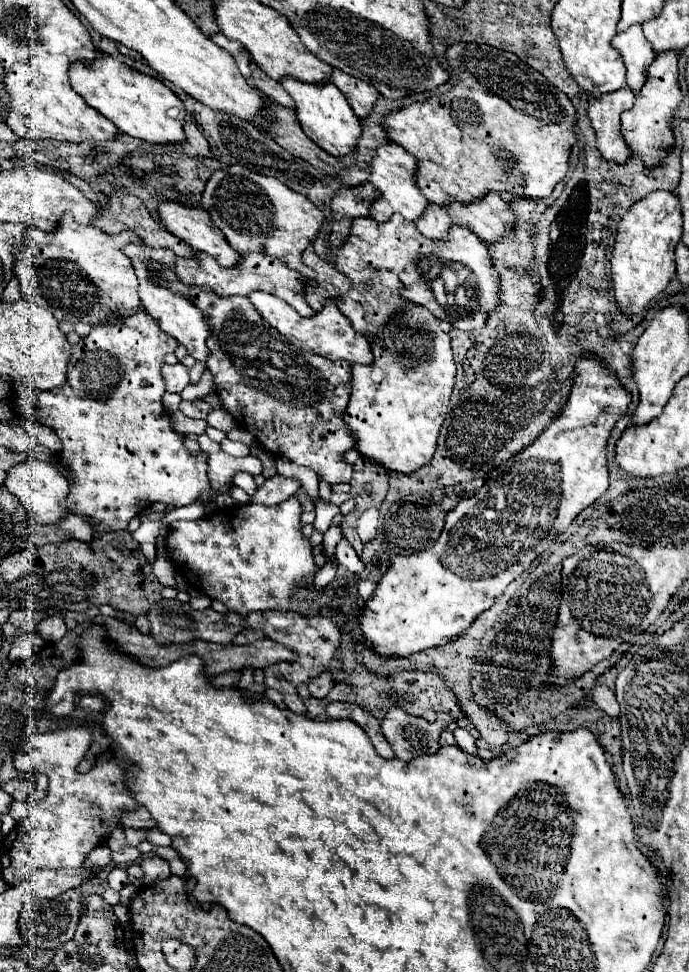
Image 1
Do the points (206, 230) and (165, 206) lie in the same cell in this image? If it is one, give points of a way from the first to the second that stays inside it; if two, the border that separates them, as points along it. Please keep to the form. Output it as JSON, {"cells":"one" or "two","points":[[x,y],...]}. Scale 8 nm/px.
{"cells":"one","points":[[186,221]]}

